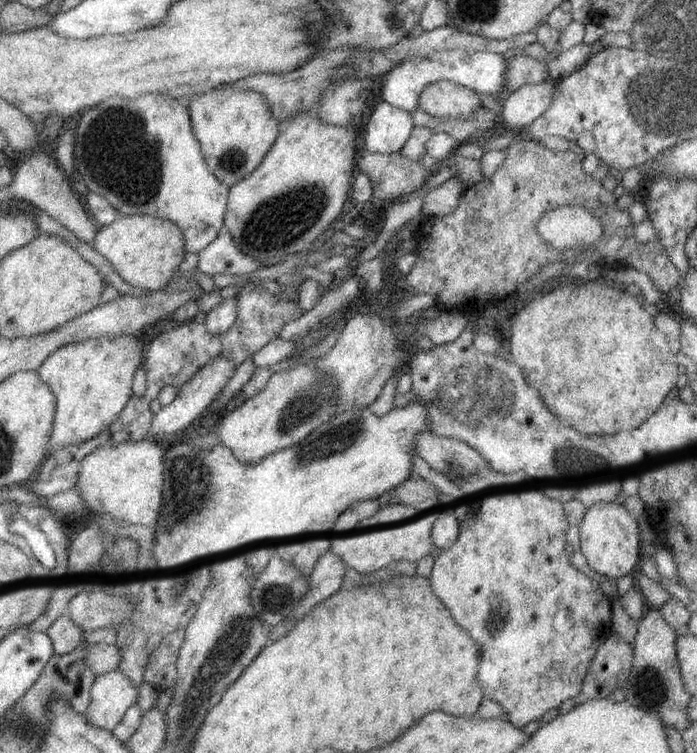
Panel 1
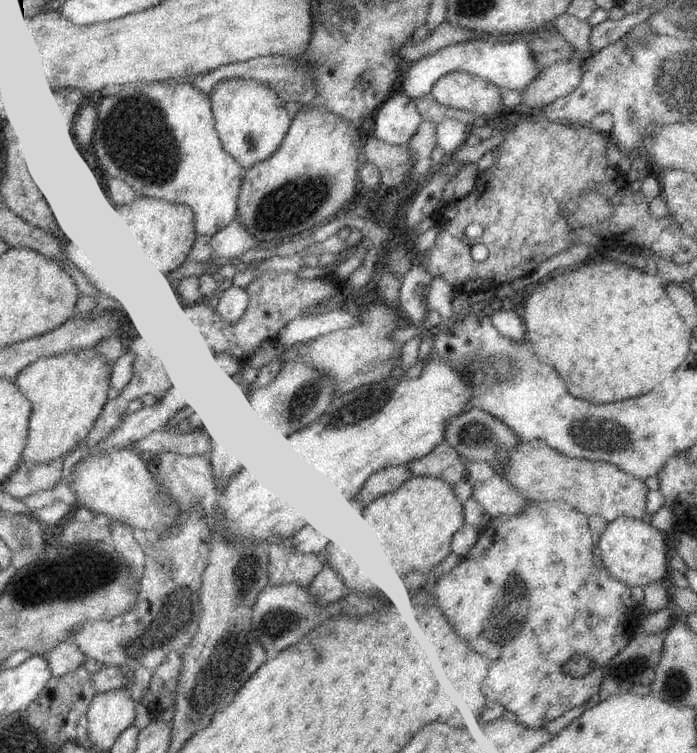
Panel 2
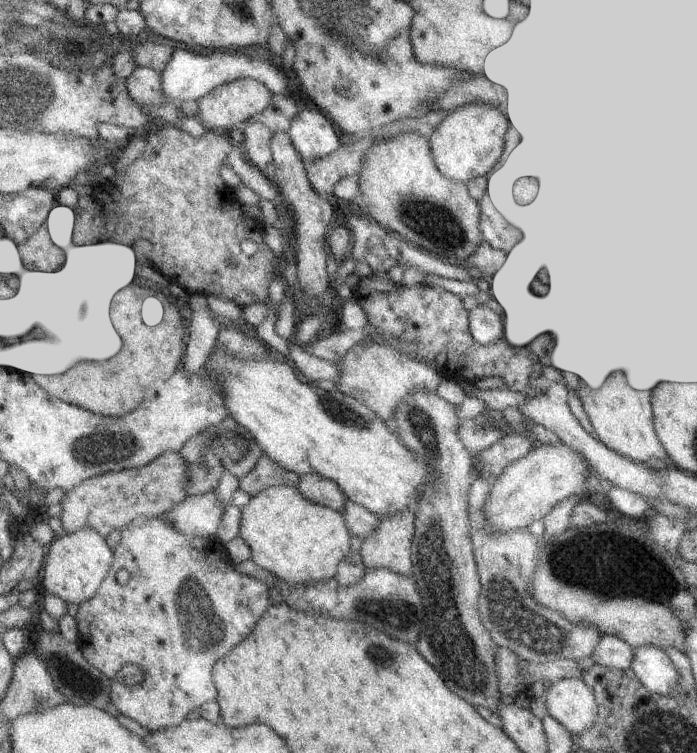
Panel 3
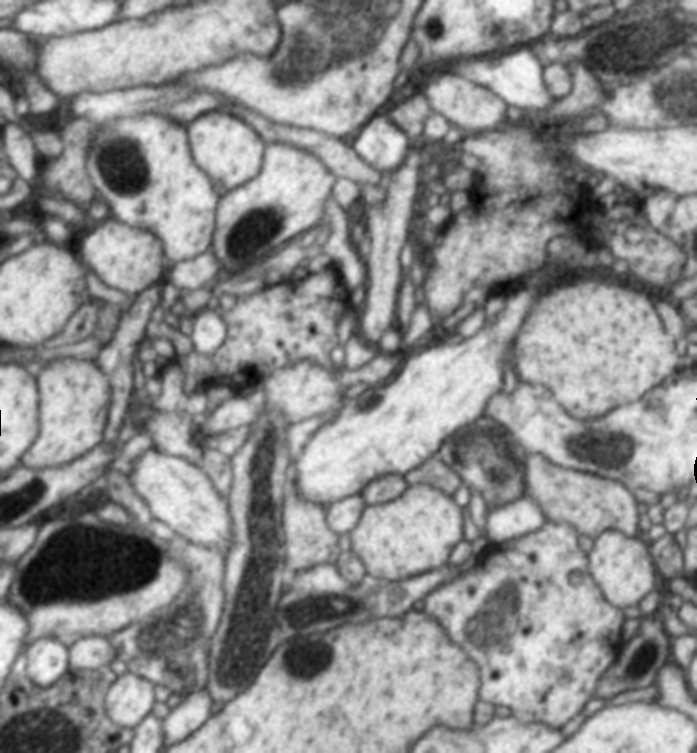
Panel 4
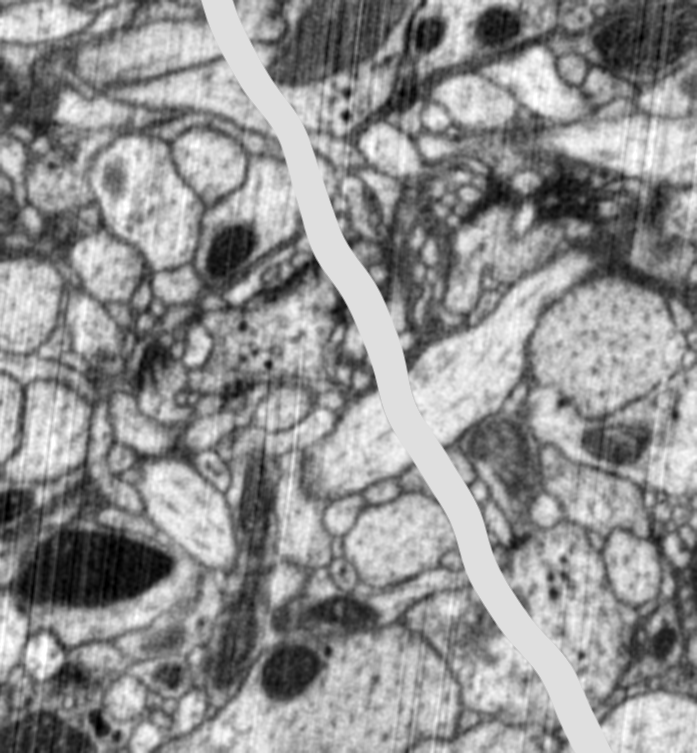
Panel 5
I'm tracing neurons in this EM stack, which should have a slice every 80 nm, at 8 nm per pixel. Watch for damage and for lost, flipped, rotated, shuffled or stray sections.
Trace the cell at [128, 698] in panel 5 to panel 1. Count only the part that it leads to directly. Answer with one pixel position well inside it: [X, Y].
[111, 694]

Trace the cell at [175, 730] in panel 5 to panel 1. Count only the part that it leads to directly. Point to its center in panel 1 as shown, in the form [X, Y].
[149, 740]

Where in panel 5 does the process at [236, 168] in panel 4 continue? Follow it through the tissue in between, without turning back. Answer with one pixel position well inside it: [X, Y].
[211, 163]

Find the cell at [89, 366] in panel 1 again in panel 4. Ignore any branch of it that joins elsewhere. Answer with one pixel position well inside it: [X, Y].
[74, 394]

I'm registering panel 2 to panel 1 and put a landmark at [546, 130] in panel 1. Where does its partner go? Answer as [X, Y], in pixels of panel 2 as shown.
[561, 114]

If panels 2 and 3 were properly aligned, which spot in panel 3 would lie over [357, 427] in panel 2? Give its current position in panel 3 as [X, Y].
[359, 440]

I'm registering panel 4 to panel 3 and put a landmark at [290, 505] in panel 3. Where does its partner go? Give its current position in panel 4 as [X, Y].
[406, 505]

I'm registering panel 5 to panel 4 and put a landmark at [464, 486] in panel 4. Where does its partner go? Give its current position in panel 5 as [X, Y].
[477, 479]

